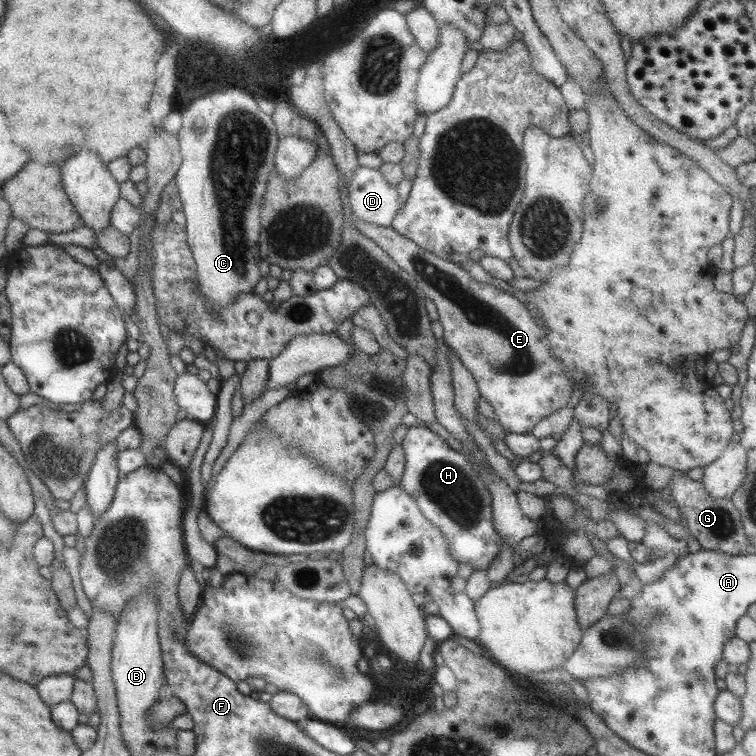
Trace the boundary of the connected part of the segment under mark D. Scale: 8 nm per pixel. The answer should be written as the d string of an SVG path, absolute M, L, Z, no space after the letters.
M357 166L348 182L347 200L354 218L375 226L391 225L399 209L396 186L390 186L377 168Z

